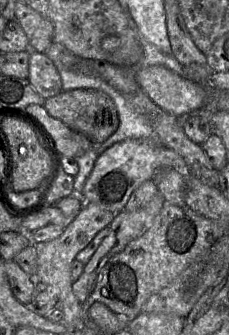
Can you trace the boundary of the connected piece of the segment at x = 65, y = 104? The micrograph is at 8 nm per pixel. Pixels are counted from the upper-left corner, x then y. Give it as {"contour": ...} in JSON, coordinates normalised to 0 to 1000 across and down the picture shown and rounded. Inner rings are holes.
{"contour":[[[410,266],[271,272],[197,299],[188,313],[218,346],[275,361],[314,388],[371,403],[410,433],[437,433],[520,379],[520,346],[502,310],[459,278]]]}

